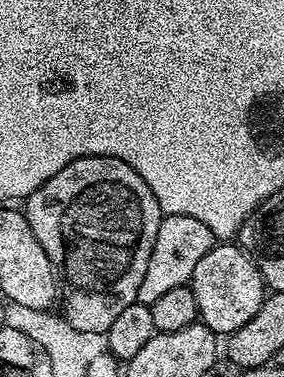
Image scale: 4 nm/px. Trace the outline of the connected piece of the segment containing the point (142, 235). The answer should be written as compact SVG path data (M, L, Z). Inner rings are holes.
M80 157L64 165L56 177L48 177L40 189L26 196L24 214L60 280L60 295L63 300L66 298L65 322L83 333L105 335L120 312L138 302L140 281L144 281L148 257L152 257L152 245L156 245L156 229L160 229L164 217L144 177L116 157Z

